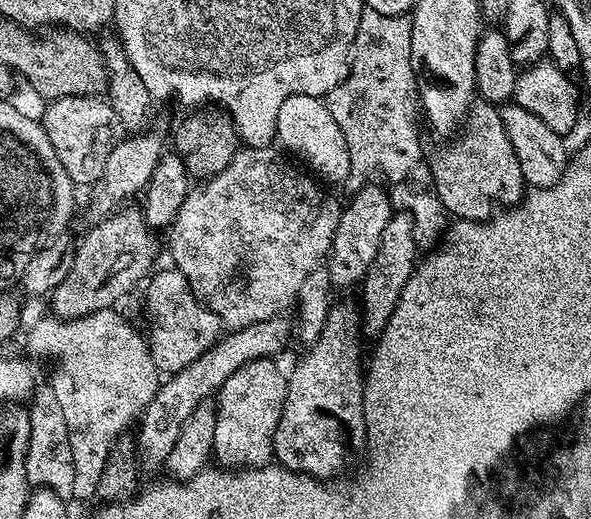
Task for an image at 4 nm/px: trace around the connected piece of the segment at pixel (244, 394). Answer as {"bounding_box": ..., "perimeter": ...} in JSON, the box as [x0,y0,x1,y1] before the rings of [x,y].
{"bounding_box":[213,359,287,469],"perimeter":[[[274,359],[250,360],[229,377],[217,392],[213,456],[224,469],[254,468],[272,459],[275,431],[287,393],[287,376]]]}

